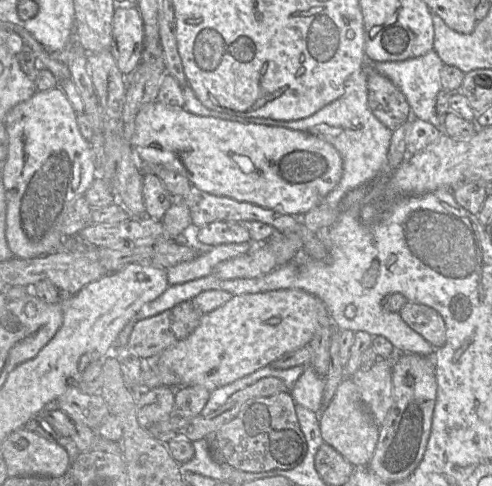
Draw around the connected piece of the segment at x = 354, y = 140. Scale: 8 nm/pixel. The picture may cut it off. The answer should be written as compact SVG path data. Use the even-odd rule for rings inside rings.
M366 64L352 73L345 81L345 93L315 114L293 121L270 118L240 118L206 108L187 84L183 90L184 109L194 115L227 120L284 127L310 133L328 143L342 158L343 171L337 186L323 199L329 207L337 207L342 198L352 189L377 181L386 173L387 155L393 131L382 124L368 106Z

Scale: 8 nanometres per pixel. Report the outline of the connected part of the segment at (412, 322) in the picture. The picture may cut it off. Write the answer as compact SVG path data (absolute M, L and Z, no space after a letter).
M407 301L400 310L404 321L421 334L435 349L441 348L447 340L447 328L443 317L432 307Z

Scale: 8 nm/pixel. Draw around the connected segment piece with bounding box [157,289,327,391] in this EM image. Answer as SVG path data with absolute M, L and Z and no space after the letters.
M280 289L234 295L217 309L202 315L199 326L184 340L164 350L157 361L181 380L182 386L201 386L209 391L270 366L286 353L308 346L322 317L327 316L324 303L299 289Z

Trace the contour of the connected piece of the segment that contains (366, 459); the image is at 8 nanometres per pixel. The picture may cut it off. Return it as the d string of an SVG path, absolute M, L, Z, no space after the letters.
M345 377L342 380L329 406L319 415L324 442L337 450L355 468L367 468L377 447L379 425L362 401L359 390L351 377Z

